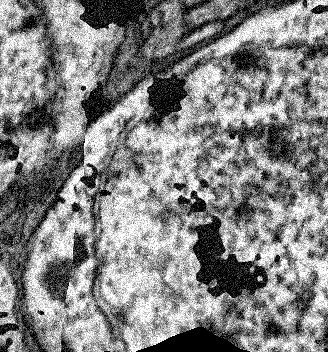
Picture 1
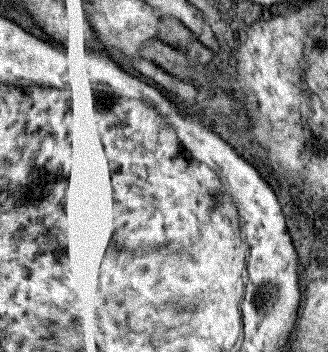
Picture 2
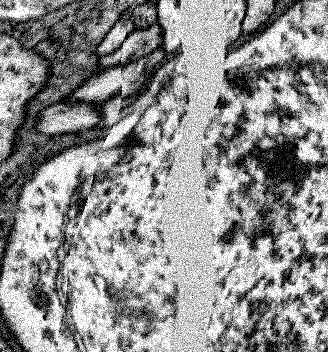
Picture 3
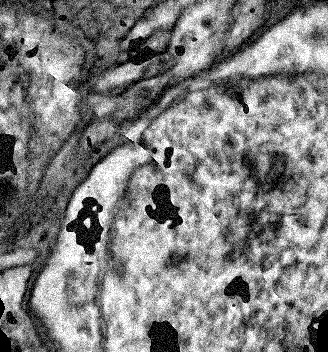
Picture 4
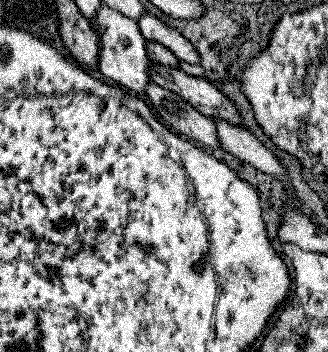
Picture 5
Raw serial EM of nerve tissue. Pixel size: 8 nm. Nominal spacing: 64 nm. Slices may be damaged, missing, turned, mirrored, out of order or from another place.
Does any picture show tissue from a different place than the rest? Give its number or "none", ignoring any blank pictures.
none

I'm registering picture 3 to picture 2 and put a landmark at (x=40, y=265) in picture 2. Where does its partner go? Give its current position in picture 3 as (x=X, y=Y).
(x=265, y=247)

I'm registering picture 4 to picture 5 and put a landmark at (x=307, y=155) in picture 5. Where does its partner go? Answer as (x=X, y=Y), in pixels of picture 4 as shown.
(x=21, y=157)

